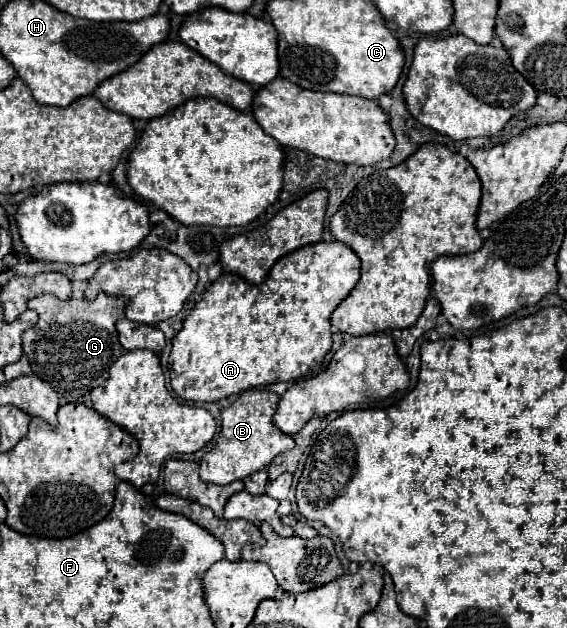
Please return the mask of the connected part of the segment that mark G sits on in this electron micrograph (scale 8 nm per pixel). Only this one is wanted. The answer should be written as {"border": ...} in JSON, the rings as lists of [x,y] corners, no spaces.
{"border":[[[38,295],[30,299],[30,309],[38,313],[38,323],[30,329],[24,331],[22,335],[22,347],[26,357],[30,359],[30,367],[34,375],[44,379],[50,387],[54,387],[62,397],[64,403],[76,403],[80,397],[88,395],[94,387],[100,387],[108,379],[108,369],[110,365],[124,353],[120,341],[118,341],[118,331],[116,331],[116,321],[122,317],[126,305],[126,297],[110,299],[110,295],[98,295],[94,301],[88,299],[68,299],[60,301],[54,295]]]}

